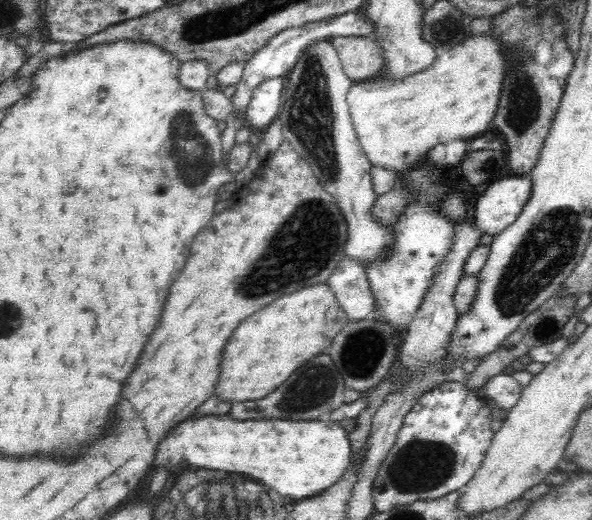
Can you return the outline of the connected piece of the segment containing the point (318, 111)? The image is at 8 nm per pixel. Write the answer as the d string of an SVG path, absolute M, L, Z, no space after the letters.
M328 39L305 48L289 76L283 94L283 109L277 116L283 123L284 140L289 141L301 158L309 163L317 180L335 198L348 226L345 254L365 265L375 256L385 254L385 250L389 252L387 248L393 244L393 235L369 215L369 208L376 197L369 175L371 163L356 135L345 100L349 86L355 82L343 73L337 51Z

